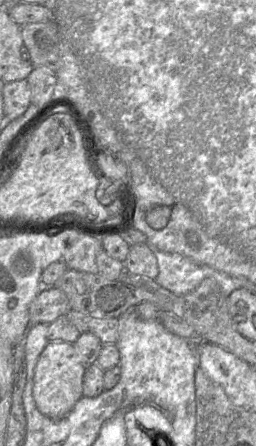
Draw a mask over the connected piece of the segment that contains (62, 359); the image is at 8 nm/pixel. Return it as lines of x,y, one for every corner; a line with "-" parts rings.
49,342
40,354
34,370
33,398
38,410
53,420
68,415
83,397
83,378
87,366
81,361
73,343

